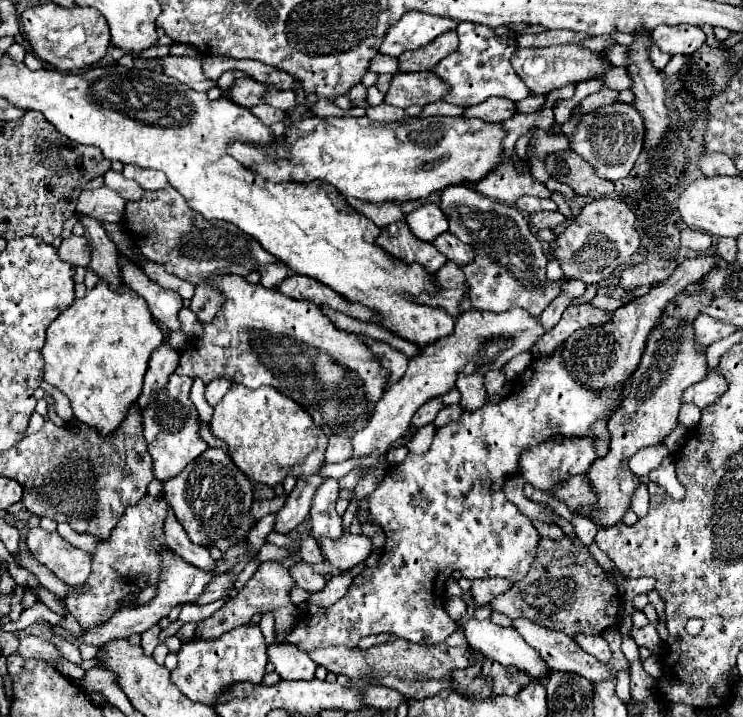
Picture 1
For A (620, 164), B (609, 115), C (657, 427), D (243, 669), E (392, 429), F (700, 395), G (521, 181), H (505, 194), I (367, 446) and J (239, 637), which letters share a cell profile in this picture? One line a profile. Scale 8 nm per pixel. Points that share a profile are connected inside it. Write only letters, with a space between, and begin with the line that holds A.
A B
C
D J
E I
F
G H

